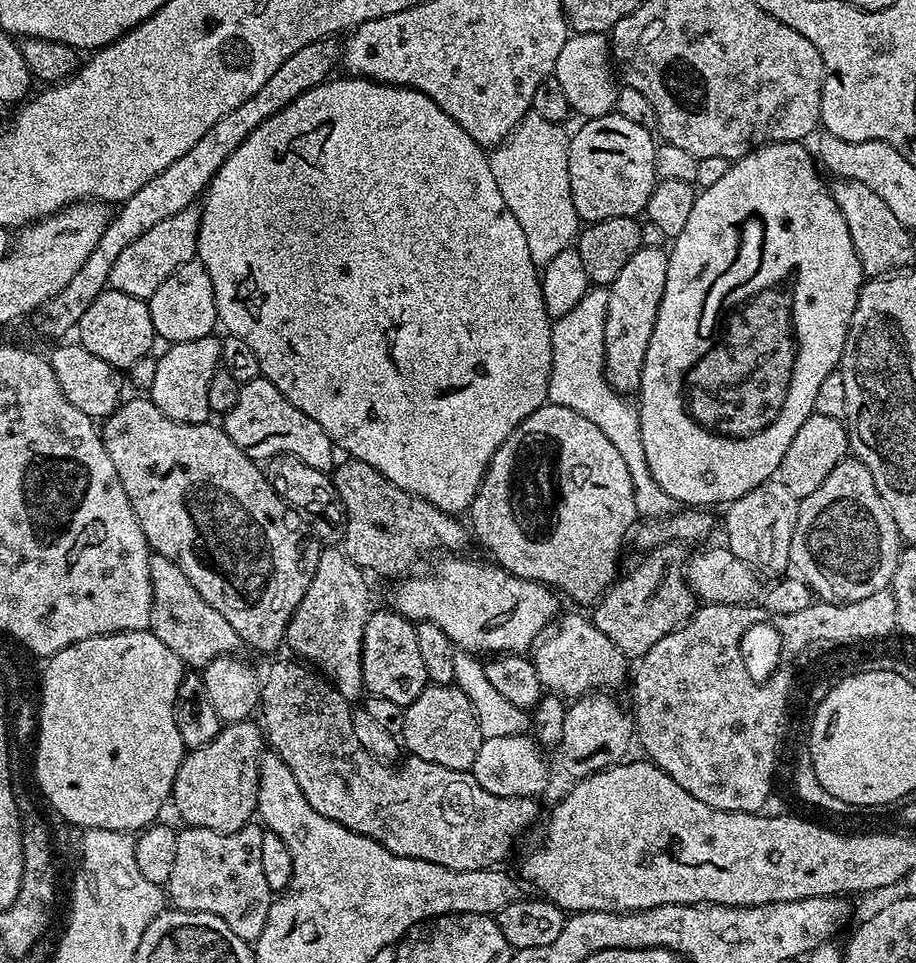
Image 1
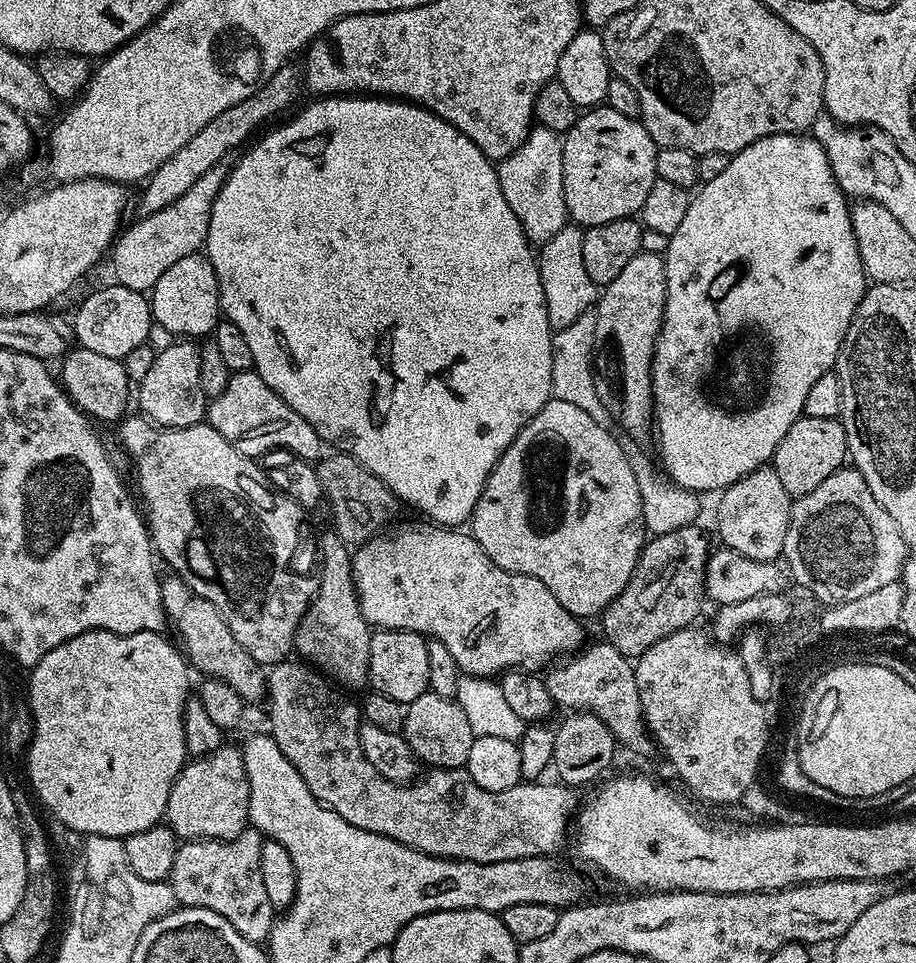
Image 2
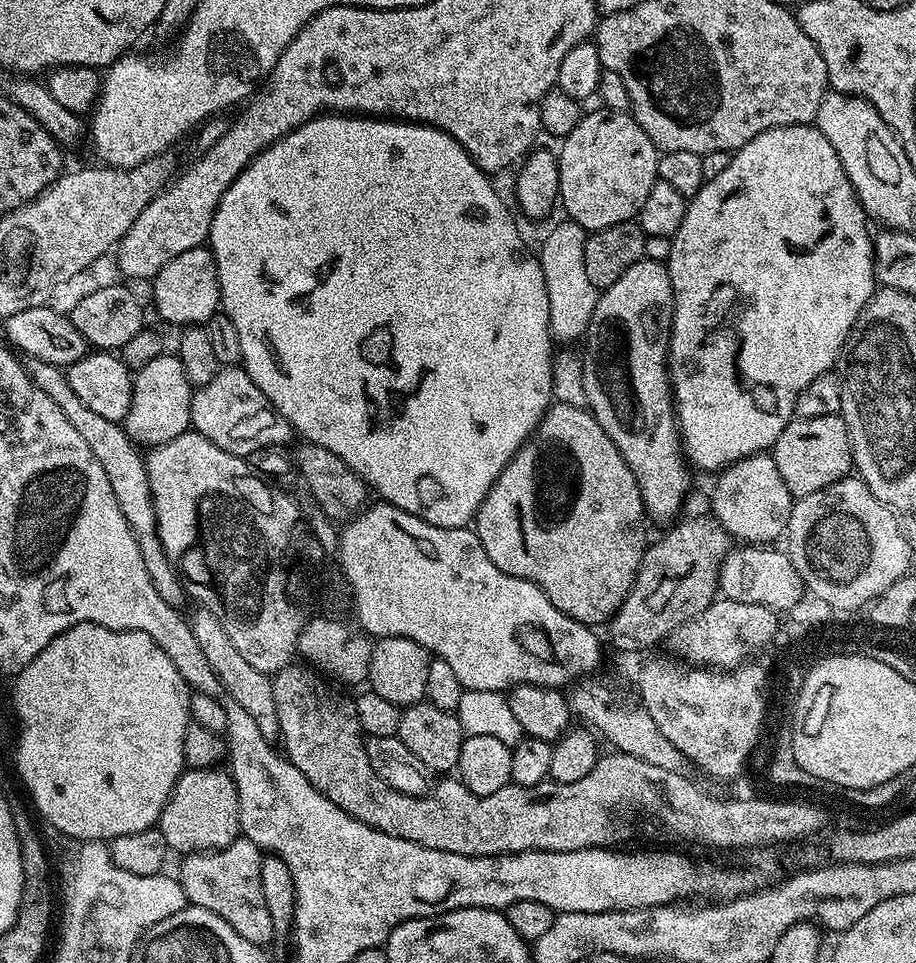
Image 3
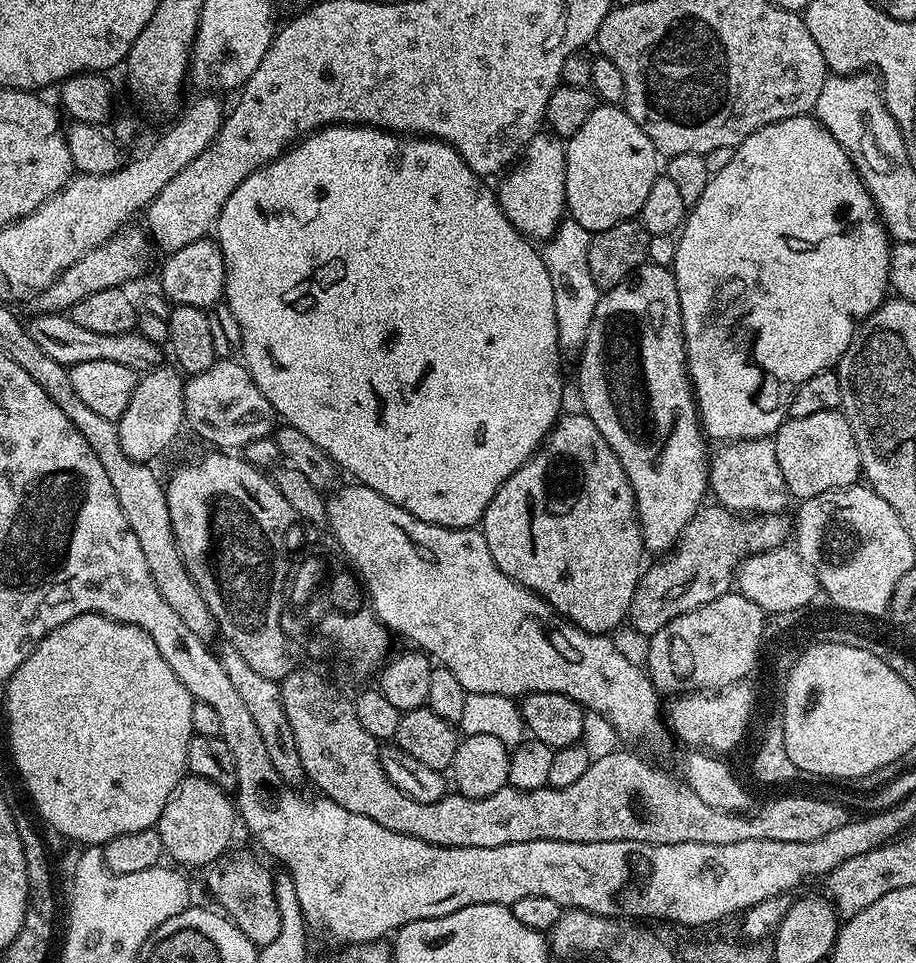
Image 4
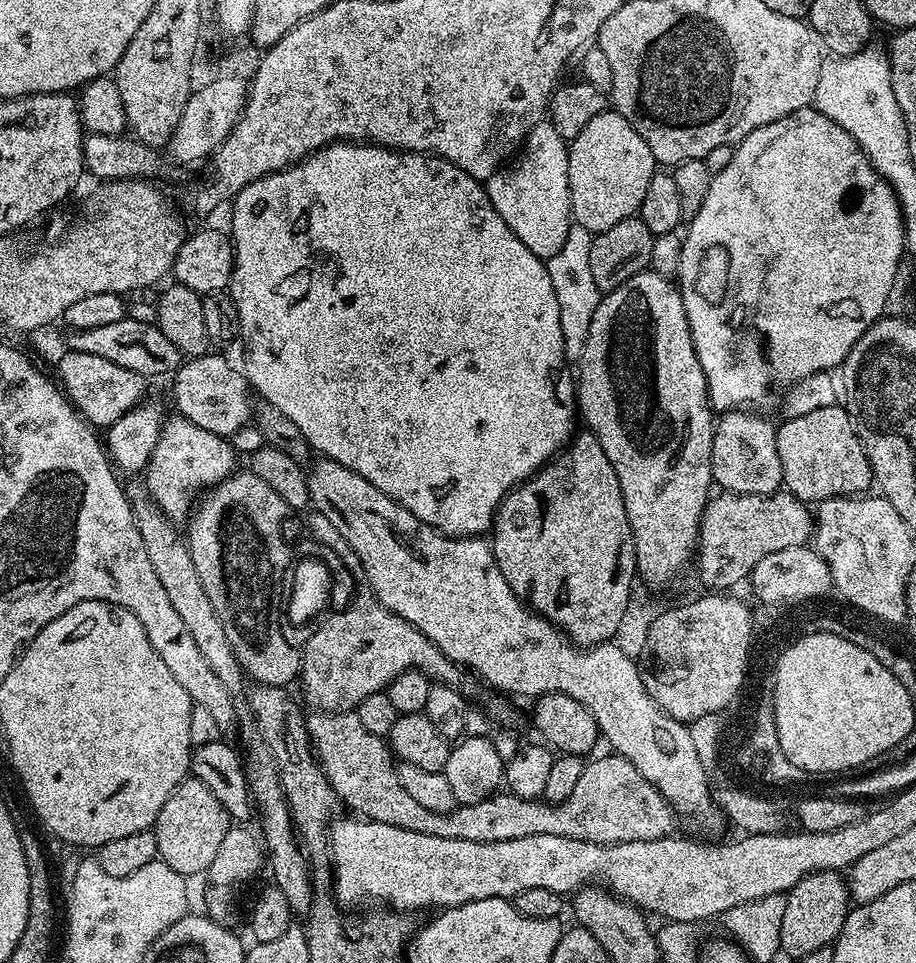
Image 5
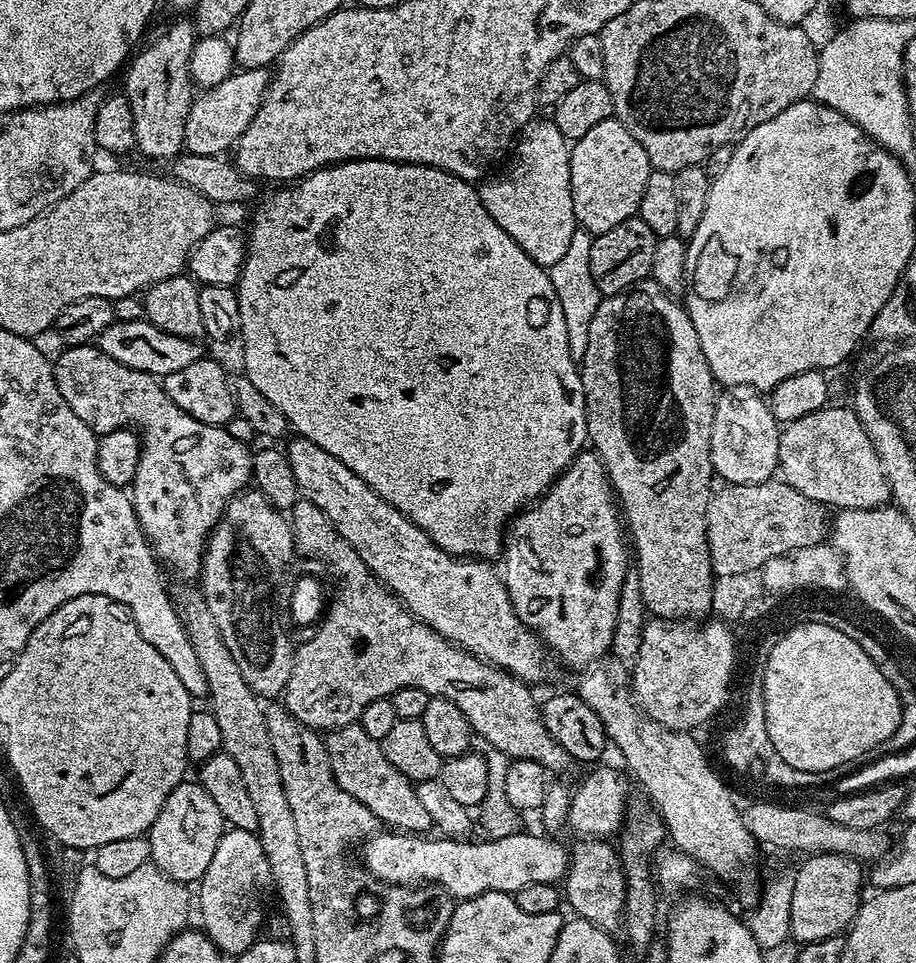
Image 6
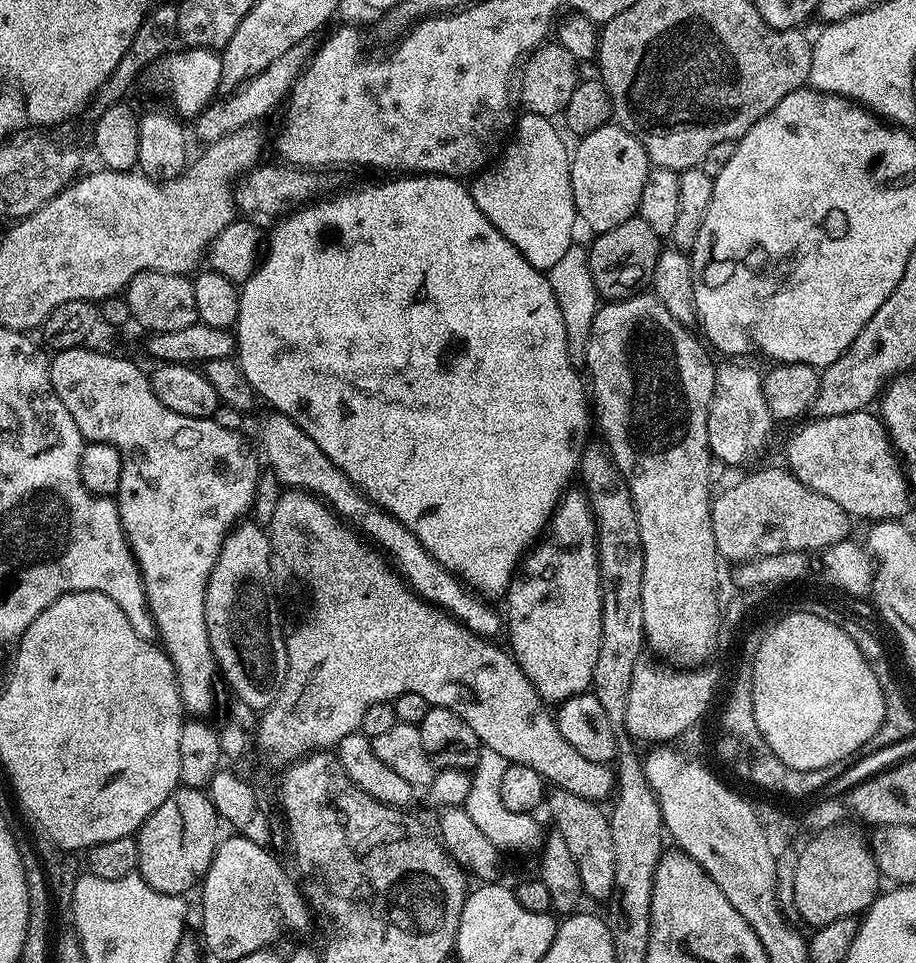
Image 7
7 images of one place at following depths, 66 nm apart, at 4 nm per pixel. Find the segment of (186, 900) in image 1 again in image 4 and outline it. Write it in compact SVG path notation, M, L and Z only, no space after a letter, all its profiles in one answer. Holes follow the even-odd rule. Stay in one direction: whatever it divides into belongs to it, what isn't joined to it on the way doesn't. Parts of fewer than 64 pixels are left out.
M225 855L203 873L208 892L220 903L219 911L236 924L252 944L263 946L274 942L278 930L282 930L282 918L274 896L273 873L268 873L252 856L232 855Z

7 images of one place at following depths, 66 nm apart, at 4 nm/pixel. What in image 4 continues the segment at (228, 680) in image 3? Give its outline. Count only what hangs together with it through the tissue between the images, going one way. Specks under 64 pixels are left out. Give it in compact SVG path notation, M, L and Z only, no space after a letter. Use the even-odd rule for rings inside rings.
M221 641L220 648L216 653L223 664L223 669L229 675L230 682L233 683L234 690L238 692L239 698L249 708L249 713L254 719L254 724L258 728L258 734L265 743L266 752L270 757L271 765L280 779L289 786L298 786L305 779L304 767L298 757L297 744L294 742L293 732L290 730L289 720L286 718L284 707L281 702L280 685L277 681L264 678L256 670L247 665L234 646L228 641Z

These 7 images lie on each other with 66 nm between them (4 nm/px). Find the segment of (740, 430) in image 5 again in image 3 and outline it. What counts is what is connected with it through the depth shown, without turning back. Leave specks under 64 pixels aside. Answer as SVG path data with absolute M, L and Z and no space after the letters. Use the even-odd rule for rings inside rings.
M757 454L735 460L719 473L716 486L712 490L712 512L717 524L728 533L733 541L744 546L768 546L771 540L781 539L788 523L788 515L792 512L794 497L788 491L786 482L782 482L782 474L778 474L778 466L771 454Z

